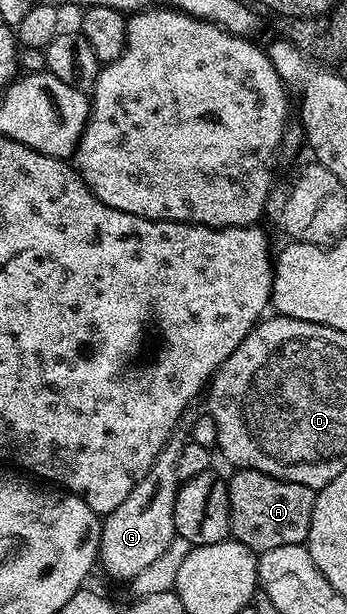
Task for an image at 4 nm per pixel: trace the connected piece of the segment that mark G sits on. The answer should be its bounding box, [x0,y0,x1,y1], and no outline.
[99,413,194,581]

